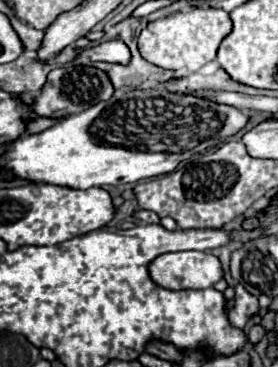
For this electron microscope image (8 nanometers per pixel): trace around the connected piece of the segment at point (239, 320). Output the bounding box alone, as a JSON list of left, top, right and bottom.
[230,284,260,328]

